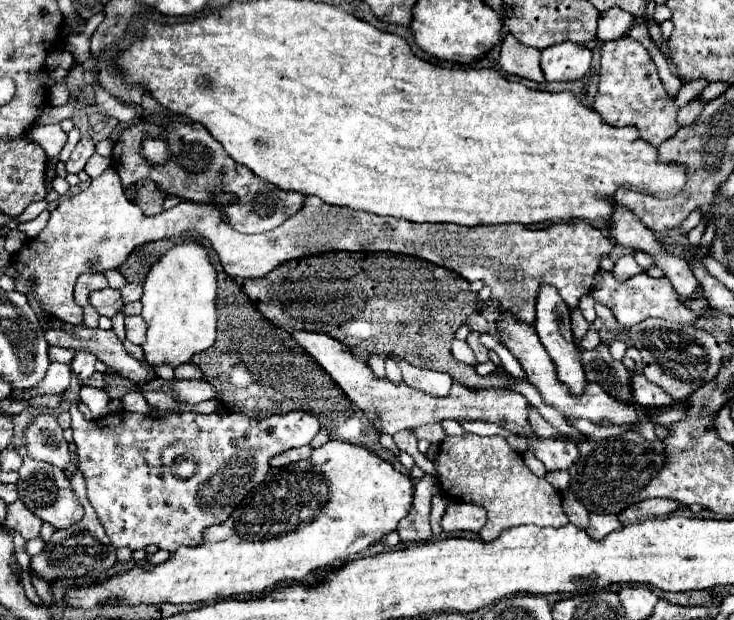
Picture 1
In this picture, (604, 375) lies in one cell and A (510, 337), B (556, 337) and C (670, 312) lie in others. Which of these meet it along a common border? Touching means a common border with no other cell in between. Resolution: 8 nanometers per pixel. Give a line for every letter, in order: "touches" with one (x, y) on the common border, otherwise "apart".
A: touches (609, 392)
B: touches (582, 367)
C: apart

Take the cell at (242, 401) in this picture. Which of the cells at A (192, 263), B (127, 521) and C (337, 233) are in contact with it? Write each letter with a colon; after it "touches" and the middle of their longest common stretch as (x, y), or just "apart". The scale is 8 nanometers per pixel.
A: touches (216, 301)
B: touches (277, 413)
C: touches (224, 270)

